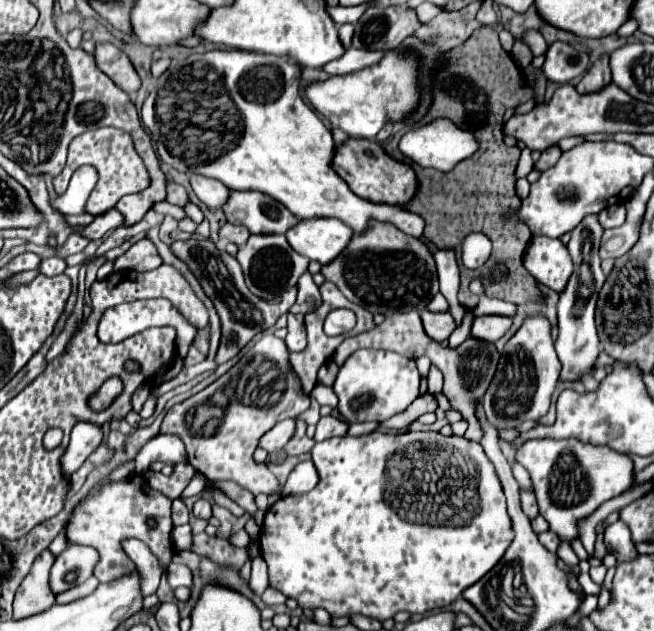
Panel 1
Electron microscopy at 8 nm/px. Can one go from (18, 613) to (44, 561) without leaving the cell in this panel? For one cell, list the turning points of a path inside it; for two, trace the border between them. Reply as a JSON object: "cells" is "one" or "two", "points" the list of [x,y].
{"cells":"one","points":[[34,587]]}

